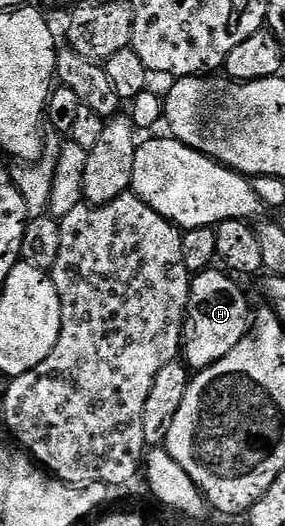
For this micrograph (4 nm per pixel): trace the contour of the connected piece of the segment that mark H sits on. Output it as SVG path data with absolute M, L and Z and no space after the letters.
M218 268L202 270L191 277L180 351L191 371L206 370L224 360L224 356L228 356L228 352L232 352L232 348L236 348L236 344L240 344L246 335L252 309L246 303L245 292L233 281L237 282L229 273Z

